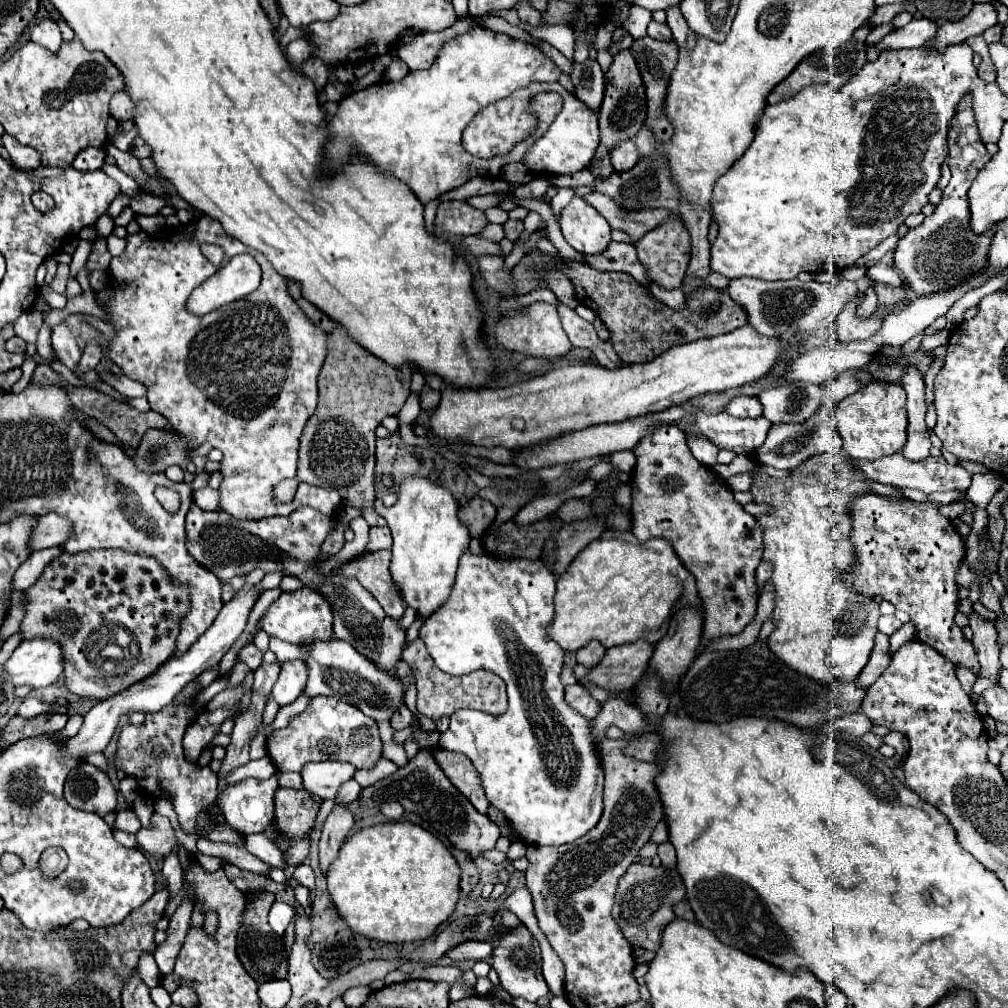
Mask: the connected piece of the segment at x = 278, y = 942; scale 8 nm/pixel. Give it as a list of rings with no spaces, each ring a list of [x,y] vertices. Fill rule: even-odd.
[[[255,892],[255,894],[247,894],[249,896],[249,912],[245,912],[245,924],[241,926],[241,932],[237,936],[237,954],[239,960],[243,962],[245,970],[253,976],[253,980],[261,982],[269,982],[269,980],[283,980],[287,978],[287,948],[285,948],[285,940],[275,934],[271,930],[271,926],[267,924],[267,912],[275,900],[273,894],[269,892]]]

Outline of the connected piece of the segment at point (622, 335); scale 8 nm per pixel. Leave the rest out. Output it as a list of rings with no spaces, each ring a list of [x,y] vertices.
[[[561,258],[555,260],[555,270],[559,270],[571,280],[579,304],[591,308],[603,320],[615,342],[613,348],[625,364],[649,362],[673,346],[689,344],[695,342],[697,338],[725,334],[731,332],[733,328],[747,324],[745,312],[741,312],[741,308],[733,304],[729,294],[723,294],[721,290],[715,288],[705,292],[701,300],[693,300],[693,304],[687,302],[685,310],[669,312],[669,308],[655,302],[631,274],[599,272],[585,262],[573,262]]]

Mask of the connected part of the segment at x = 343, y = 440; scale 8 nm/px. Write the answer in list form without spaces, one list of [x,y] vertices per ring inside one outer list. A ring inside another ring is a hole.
[[[337,328],[329,334],[329,354],[319,372],[319,406],[315,414],[309,418],[305,432],[301,436],[299,448],[299,480],[305,480],[313,486],[333,488],[341,492],[343,504],[359,508],[363,518],[369,526],[383,526],[385,520],[375,512],[375,428],[381,424],[385,416],[397,416],[403,408],[411,386],[411,370],[409,366],[391,366],[371,354],[369,350],[361,348],[345,328]]]

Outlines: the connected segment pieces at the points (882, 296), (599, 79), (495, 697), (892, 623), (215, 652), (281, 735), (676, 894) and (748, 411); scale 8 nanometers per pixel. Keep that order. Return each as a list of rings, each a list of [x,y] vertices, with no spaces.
[[[877,284],[877,286],[875,286],[875,292],[877,292],[879,302],[885,304],[885,306],[897,304],[897,302],[901,302],[903,298],[909,298],[907,288],[891,288],[891,286],[885,286],[885,284]]]
[[[585,60],[585,62],[573,62],[571,70],[571,82],[575,86],[575,98],[579,98],[591,112],[599,112],[603,102],[603,88],[605,88],[605,76],[597,60]]]
[[[421,638],[413,640],[405,650],[403,650],[403,660],[413,668],[415,672],[415,682],[417,682],[417,710],[419,714],[427,718],[441,718],[441,716],[451,716],[459,708],[473,708],[481,710],[487,714],[503,714],[507,710],[507,694],[505,694],[505,682],[487,670],[477,670],[467,676],[449,676],[441,672],[435,664],[433,658],[427,654],[425,642]]]
[[[881,616],[879,620],[879,630],[887,636],[891,636],[893,632],[897,632],[901,628],[901,622],[895,616]]]
[[[245,586],[243,590],[239,590],[233,600],[229,604],[225,604],[219,612],[219,616],[215,618],[215,622],[209,626],[209,630],[205,634],[201,634],[197,638],[195,644],[191,644],[191,648],[181,654],[181,656],[173,656],[169,658],[157,672],[149,674],[147,678],[143,678],[141,682],[125,688],[123,692],[117,692],[113,696],[109,696],[103,702],[97,702],[87,714],[85,714],[85,722],[79,730],[77,736],[69,738],[63,748],[65,748],[65,756],[77,756],[83,758],[85,754],[93,754],[93,752],[103,752],[105,746],[109,744],[109,740],[113,738],[119,720],[127,718],[133,712],[141,712],[141,714],[157,714],[161,712],[165,706],[169,706],[173,702],[173,698],[183,690],[183,686],[187,682],[191,682],[193,678],[197,678],[199,674],[203,674],[205,670],[209,670],[211,666],[219,664],[221,658],[225,656],[225,652],[231,648],[231,644],[237,640],[237,636],[243,632],[249,612],[257,600],[255,596],[257,586]]]
[[[317,696],[289,728],[275,730],[267,738],[267,752],[279,772],[301,772],[307,762],[321,760],[345,760],[357,768],[371,768],[381,758],[381,738],[377,724],[361,714],[361,710],[339,698]]]
[[[631,864],[627,872],[621,876],[619,888],[617,888],[617,900],[613,906],[613,918],[629,936],[631,944],[635,948],[647,948],[651,952],[657,952],[657,946],[661,942],[663,928],[675,920],[673,906],[685,900],[685,884],[677,868],[665,868],[653,864]]]
[[[733,396],[725,406],[725,412],[733,418],[759,418],[761,402],[757,400],[757,396]]]

